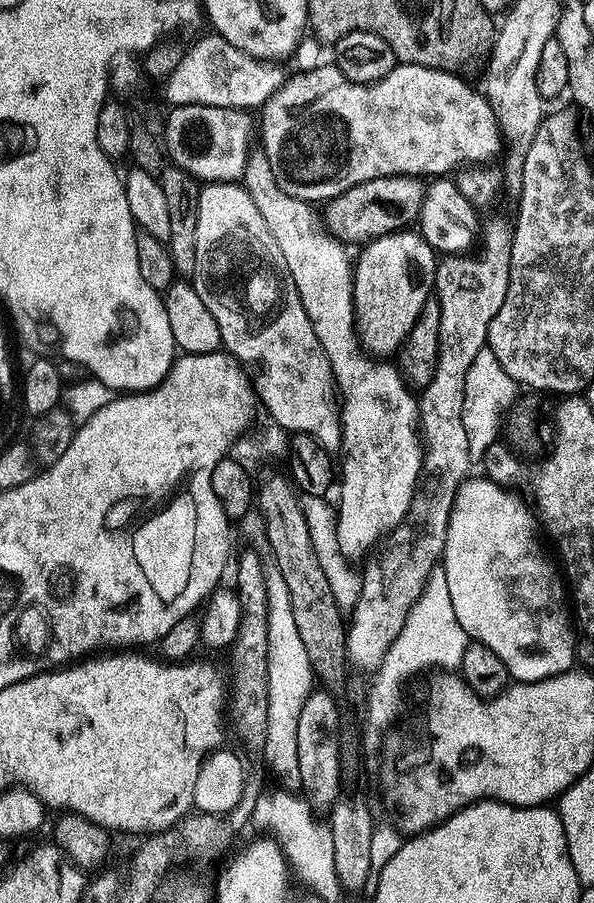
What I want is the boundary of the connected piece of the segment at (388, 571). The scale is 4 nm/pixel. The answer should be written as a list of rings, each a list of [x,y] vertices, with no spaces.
[[[492,216],[485,224],[483,221],[479,229],[480,252],[474,253],[473,256],[448,254],[436,265],[434,299],[440,303],[442,322],[438,330],[438,362],[434,370],[434,378],[430,378],[430,386],[423,388],[418,396],[418,433],[422,441],[422,471],[416,485],[416,493],[412,495],[410,510],[404,516],[404,521],[379,541],[378,547],[367,557],[368,565],[362,568],[360,597],[356,607],[351,609],[350,623],[346,628],[348,659],[355,667],[356,664],[360,668],[368,668],[367,670],[380,667],[385,652],[390,650],[398,634],[402,634],[402,626],[410,610],[418,602],[428,581],[428,575],[443,557],[446,530],[456,491],[464,485],[465,480],[469,479],[468,467],[473,467],[474,464],[470,458],[470,442],[466,442],[466,426],[462,426],[466,374],[470,366],[474,366],[474,358],[478,358],[478,350],[482,350],[487,345],[490,322],[494,322],[494,314],[498,314],[498,310],[502,310],[502,302],[506,302],[506,290],[510,282],[513,227],[513,221],[509,217],[507,220],[504,216]]]

